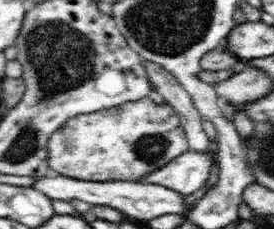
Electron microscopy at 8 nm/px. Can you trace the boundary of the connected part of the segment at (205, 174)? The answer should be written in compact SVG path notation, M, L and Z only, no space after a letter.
M189 150L173 159L163 169L145 177L145 182L163 185L181 195L191 195L207 185L211 173L217 169L218 152Z

